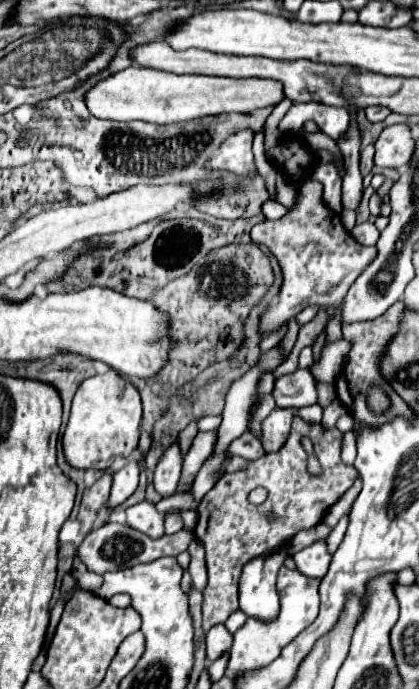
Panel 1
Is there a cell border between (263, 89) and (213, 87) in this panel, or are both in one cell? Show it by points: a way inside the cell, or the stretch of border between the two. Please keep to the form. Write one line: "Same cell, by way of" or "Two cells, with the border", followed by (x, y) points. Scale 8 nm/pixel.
Same cell, by way of (238, 87)

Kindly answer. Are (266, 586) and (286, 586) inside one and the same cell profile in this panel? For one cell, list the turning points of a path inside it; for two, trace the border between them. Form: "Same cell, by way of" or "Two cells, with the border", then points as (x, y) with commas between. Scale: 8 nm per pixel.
Two cells, with the border (247, 617), (252, 617), (262, 622), (271, 622), (279, 615), (279, 593), (277, 592), (276, 583), (280, 568), (284, 565)

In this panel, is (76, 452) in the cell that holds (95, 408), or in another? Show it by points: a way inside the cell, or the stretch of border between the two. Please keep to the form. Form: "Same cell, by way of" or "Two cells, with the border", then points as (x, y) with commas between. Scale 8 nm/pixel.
Same cell, by way of (89, 430)

